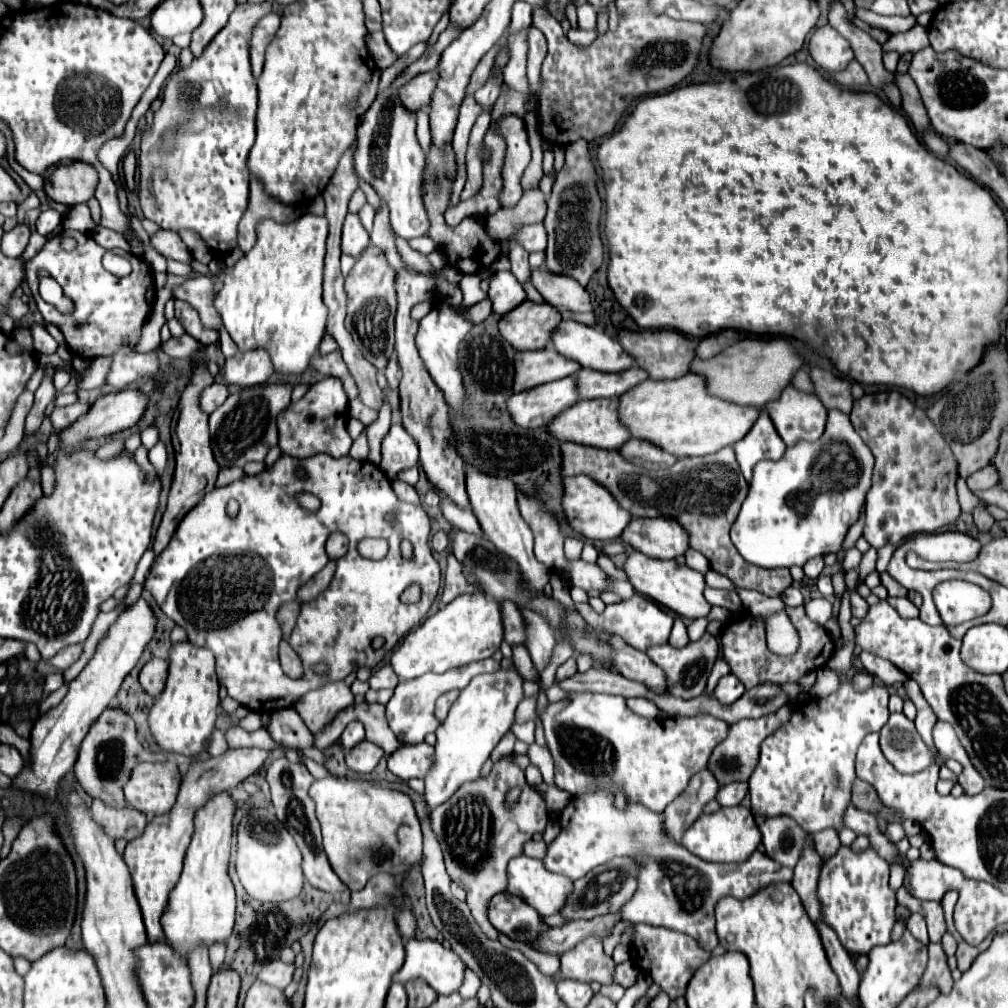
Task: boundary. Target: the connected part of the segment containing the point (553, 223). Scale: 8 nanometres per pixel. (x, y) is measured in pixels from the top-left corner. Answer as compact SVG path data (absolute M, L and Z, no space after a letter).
M578 139L566 145L566 163L556 175L552 195L548 199L548 215L544 227L548 231L546 269L554 275L566 275L586 287L592 273L602 265L604 245L600 239L600 215L602 201L596 191L596 175L588 155L588 143Z

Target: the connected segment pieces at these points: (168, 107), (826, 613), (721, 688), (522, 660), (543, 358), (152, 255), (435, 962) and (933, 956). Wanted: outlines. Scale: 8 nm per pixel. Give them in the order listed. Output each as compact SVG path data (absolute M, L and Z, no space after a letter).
M264 1L262 5L238 5L230 15L226 27L208 43L202 55L194 57L188 67L176 69L168 77L160 95L162 105L154 113L152 125L148 125L142 133L138 165L138 201L142 207L142 215L158 223L162 229L196 231L212 251L218 251L220 243L224 243L224 253L230 253L238 245L238 221L248 207L250 171L246 167L246 159L256 137L258 101L256 83L248 59L248 31L252 23L256 23L256 15L264 15L264 11L270 9L270 1Z
M812 599L810 603L806 603L806 613L808 617L818 623L818 625L826 625L832 617L832 603L828 599Z
M726 675L726 677L722 677L722 679L718 681L718 685L716 685L716 689L714 689L712 695L714 695L722 705L730 705L730 703L738 701L744 691L746 691L744 685L742 685L734 675Z
M514 645L512 651L514 651L514 657L512 657L512 659L514 659L516 669L518 669L526 679L534 681L534 679L538 677L538 673L536 673L534 667L532 667L532 659L530 659L526 647L524 647L524 645Z
M554 347L516 353L516 393L580 371L580 363L560 355Z
M140 241L140 247L142 247L142 259L150 265L150 269L156 273L166 273L166 259L160 253L156 253L150 245L146 245L144 241Z
M408 939L406 961L396 973L396 981L426 981L438 995L450 995L460 989L464 963L452 949L432 939Z
M930 943L928 951L930 951L930 961L920 985L936 985L940 987L942 993L948 993L952 989L952 977L946 963L946 953L940 943Z

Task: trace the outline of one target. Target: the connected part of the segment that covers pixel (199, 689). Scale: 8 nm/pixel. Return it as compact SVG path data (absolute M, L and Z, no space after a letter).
M192 643L172 645L166 687L156 697L148 715L148 727L156 745L164 753L178 753L184 757L198 757L204 753L216 729L218 703L218 679L212 651L194 647Z

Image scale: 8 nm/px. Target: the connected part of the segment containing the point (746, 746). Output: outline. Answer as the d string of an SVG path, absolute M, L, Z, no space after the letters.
M780 707L780 711L774 711L774 713L768 713L760 719L742 719L734 725L730 725L728 729L728 737L712 751L710 755L710 761L708 761L708 769L710 773L716 777L718 785L728 785L728 783L736 783L736 781L742 781L746 783L750 779L750 775L754 773L756 765L758 765L758 753L760 753L760 743L772 735L784 721L790 719L790 713L792 713L792 707Z

